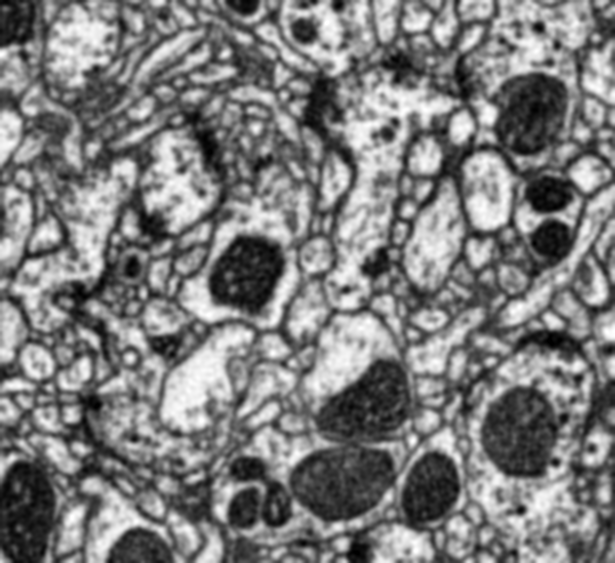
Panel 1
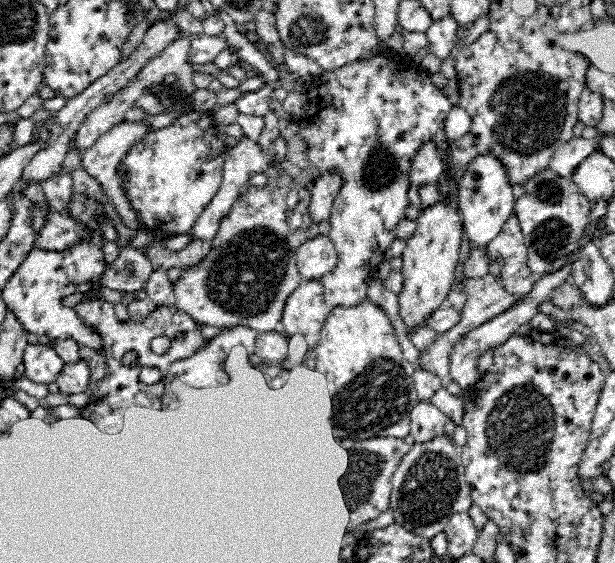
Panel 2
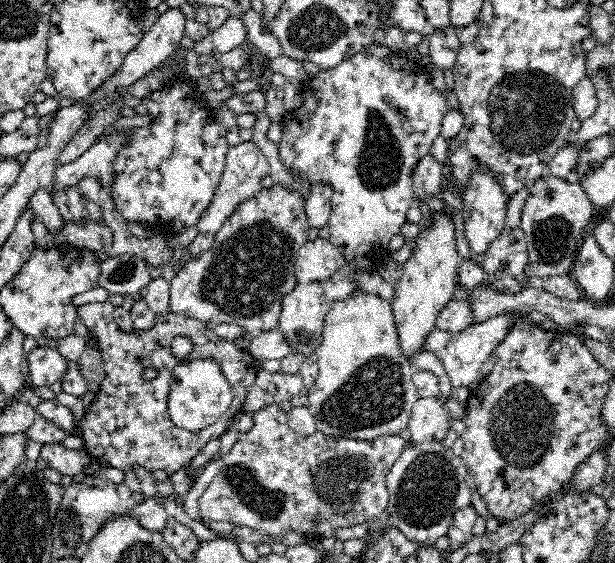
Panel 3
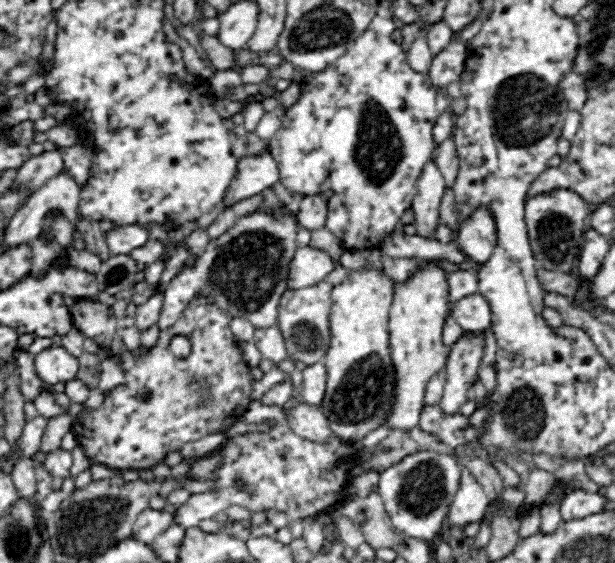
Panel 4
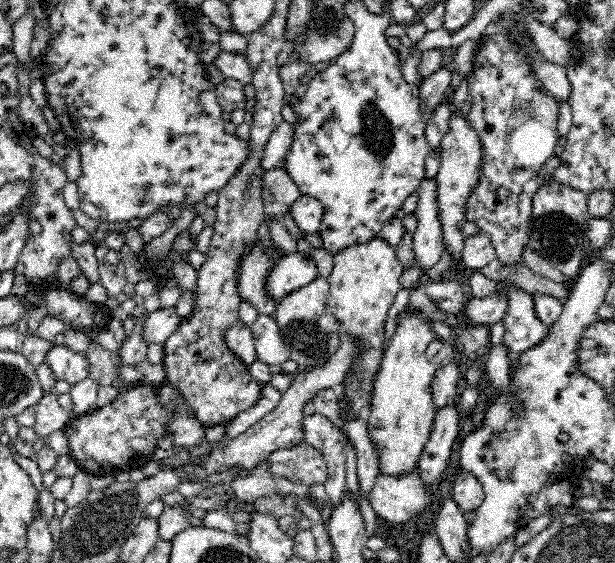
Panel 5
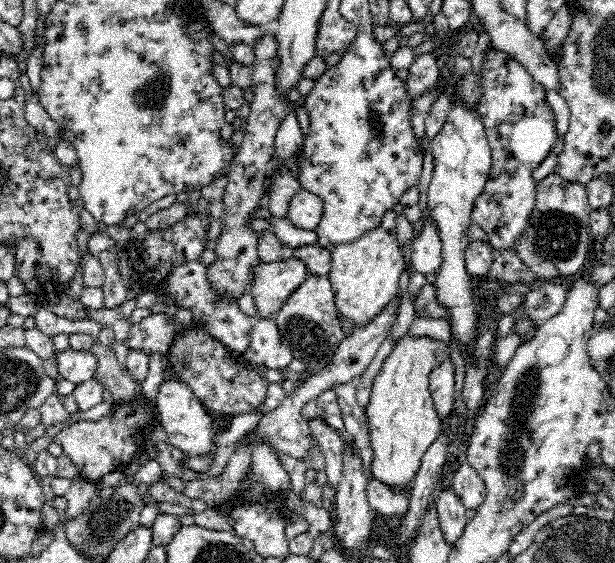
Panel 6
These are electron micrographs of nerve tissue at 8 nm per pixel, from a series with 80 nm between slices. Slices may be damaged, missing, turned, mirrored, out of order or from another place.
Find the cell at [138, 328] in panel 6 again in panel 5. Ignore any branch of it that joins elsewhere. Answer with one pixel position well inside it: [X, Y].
[159, 325]

